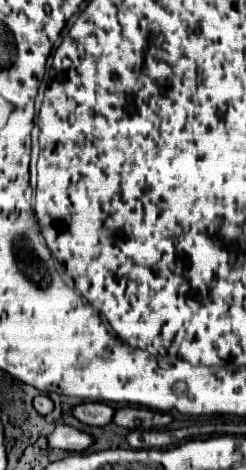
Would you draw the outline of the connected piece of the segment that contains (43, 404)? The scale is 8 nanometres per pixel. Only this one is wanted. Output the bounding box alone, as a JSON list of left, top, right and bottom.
[34,394,54,414]

